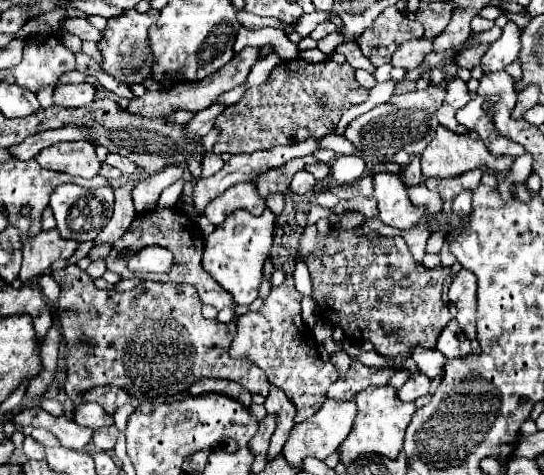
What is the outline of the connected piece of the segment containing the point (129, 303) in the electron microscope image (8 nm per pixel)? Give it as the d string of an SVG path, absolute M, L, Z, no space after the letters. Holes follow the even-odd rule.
M77 265L51 271L51 277L61 287L57 319L69 347L65 349L65 393L73 403L81 403L79 393L97 385L115 385L135 397L151 391L175 395L187 391L201 377L231 379L263 397L269 393L271 385L259 367L229 359L227 351L237 333L235 321L219 323L203 319L199 293L195 293L193 285L145 281L125 293L101 291L93 285L89 273ZM77 335L83 335L85 341L77 341Z

